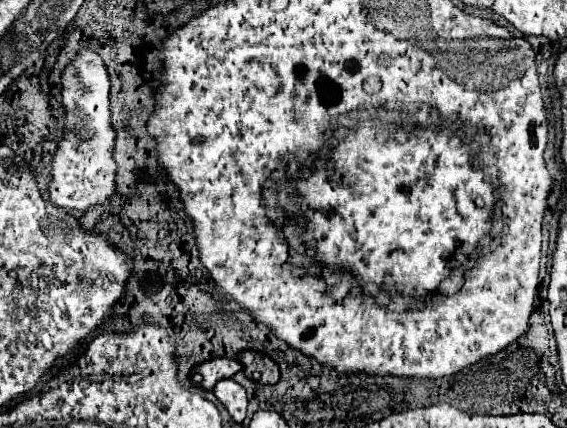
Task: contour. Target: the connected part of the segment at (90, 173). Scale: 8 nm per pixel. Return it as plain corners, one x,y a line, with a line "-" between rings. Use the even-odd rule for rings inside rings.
82,48
78,56
66,66
62,76
62,96
66,106
64,140
58,144
52,160
54,182
50,182
50,202
64,208
88,210
90,204
100,204
114,194
112,146
116,132
110,126
108,110
110,80
106,68
96,52

